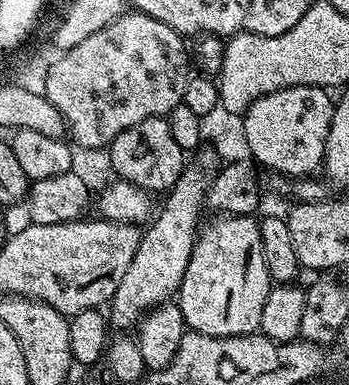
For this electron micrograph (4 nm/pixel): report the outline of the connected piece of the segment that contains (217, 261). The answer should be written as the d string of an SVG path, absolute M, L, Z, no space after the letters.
M220 214L213 222L205 221L193 244L185 275L178 291L178 305L188 330L197 330L206 336L242 336L260 329L262 304L274 285L268 275L266 260L260 243L260 224L246 214Z

